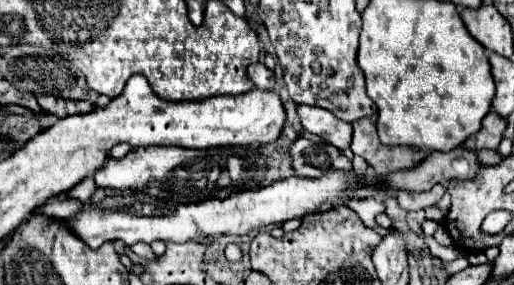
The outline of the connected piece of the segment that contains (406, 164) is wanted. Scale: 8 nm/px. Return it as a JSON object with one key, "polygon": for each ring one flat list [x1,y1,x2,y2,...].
{"polygon":[[366,116,354,122,350,150,356,156,362,156,378,176,388,176,390,172,410,168,422,162,422,158,426,156,426,152,414,148,384,146,376,134,376,116]]}

